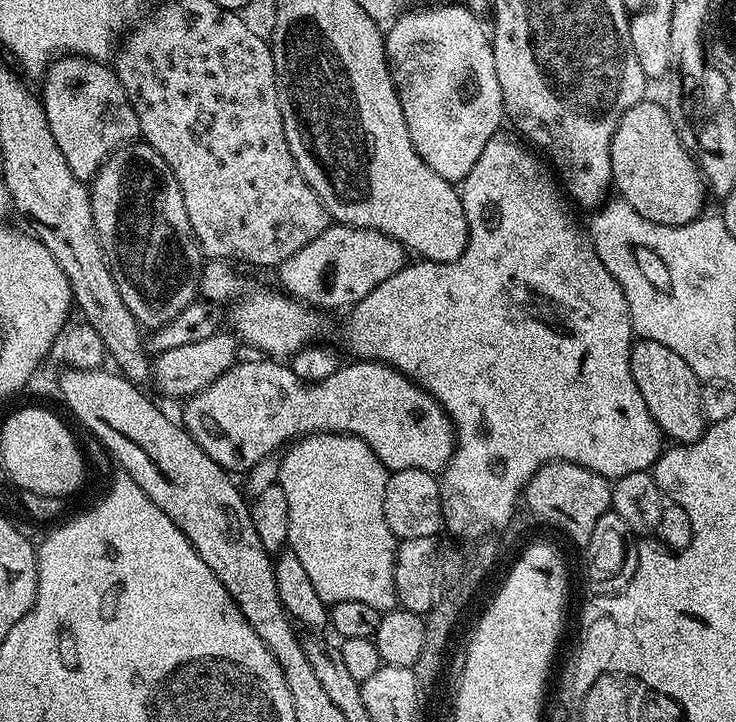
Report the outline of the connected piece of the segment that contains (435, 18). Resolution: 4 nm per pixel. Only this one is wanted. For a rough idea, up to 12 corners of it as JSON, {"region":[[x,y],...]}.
{"region":[[468,6],[405,11],[386,59],[416,152],[463,182],[505,119]]}

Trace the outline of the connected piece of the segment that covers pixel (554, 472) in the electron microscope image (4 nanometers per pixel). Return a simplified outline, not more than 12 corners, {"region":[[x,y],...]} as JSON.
{"region":[[543,464],[522,493],[536,516],[586,546],[612,507],[609,477]]}

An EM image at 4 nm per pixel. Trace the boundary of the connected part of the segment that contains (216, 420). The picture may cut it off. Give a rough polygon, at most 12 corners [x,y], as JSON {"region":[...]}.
{"region":[[241,359],[183,427],[247,473],[297,438],[359,437],[392,472],[436,474],[456,433],[391,364],[309,382]]}

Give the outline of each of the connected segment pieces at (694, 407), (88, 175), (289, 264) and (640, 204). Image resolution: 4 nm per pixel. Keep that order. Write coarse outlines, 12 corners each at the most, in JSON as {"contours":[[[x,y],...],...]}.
{"contours":[[[637,339],[630,370],[661,433],[704,435],[702,381],[662,342]],[[65,54],[48,65],[54,142],[91,181],[140,136],[107,63]],[[333,223],[279,265],[279,287],[351,309],[406,267],[406,249]],[[651,98],[612,139],[612,183],[642,218],[699,220],[706,180]]]}

